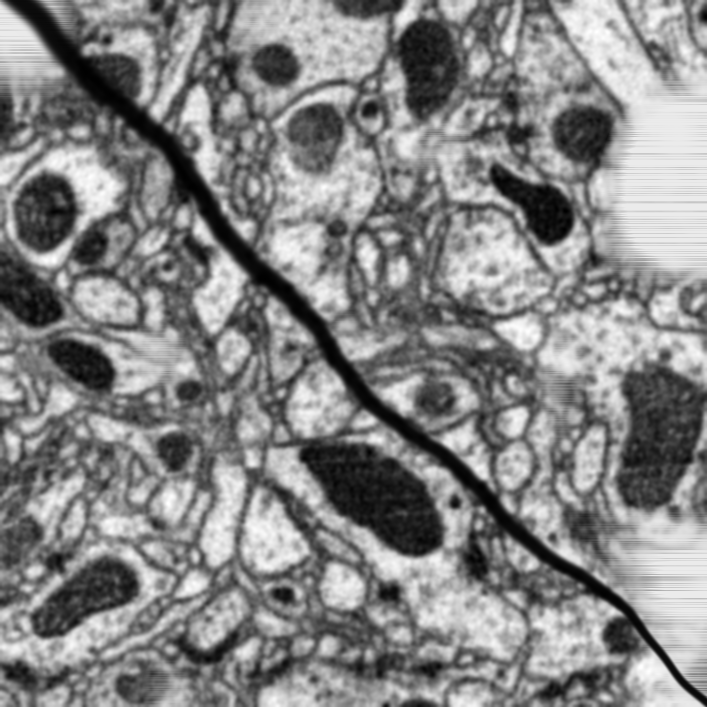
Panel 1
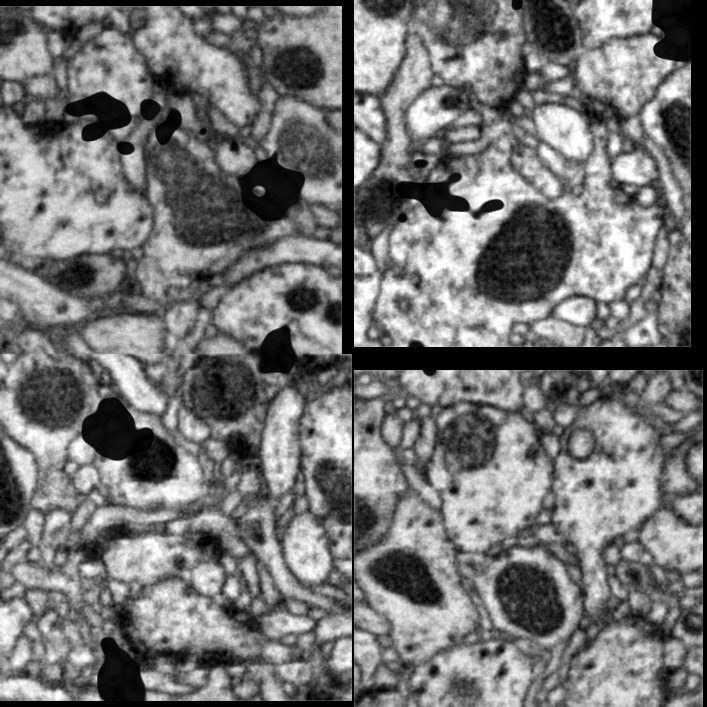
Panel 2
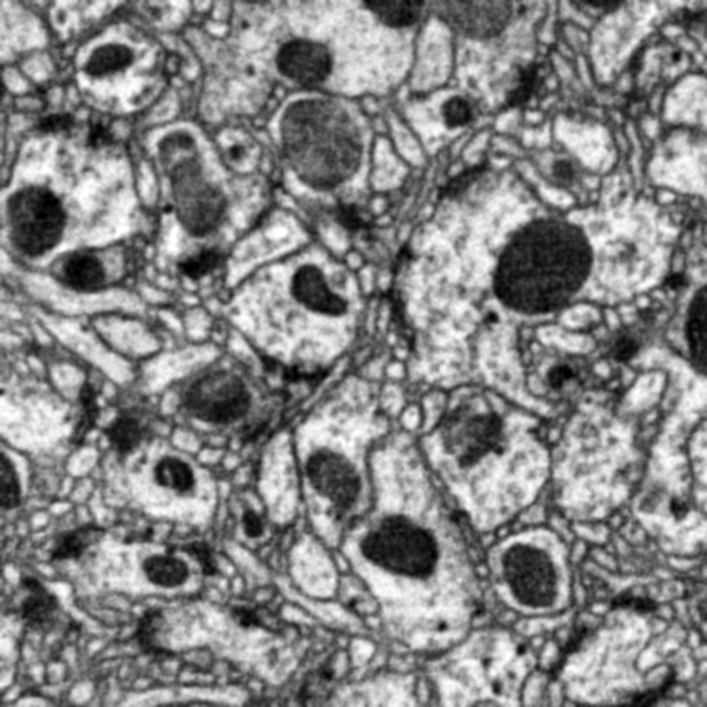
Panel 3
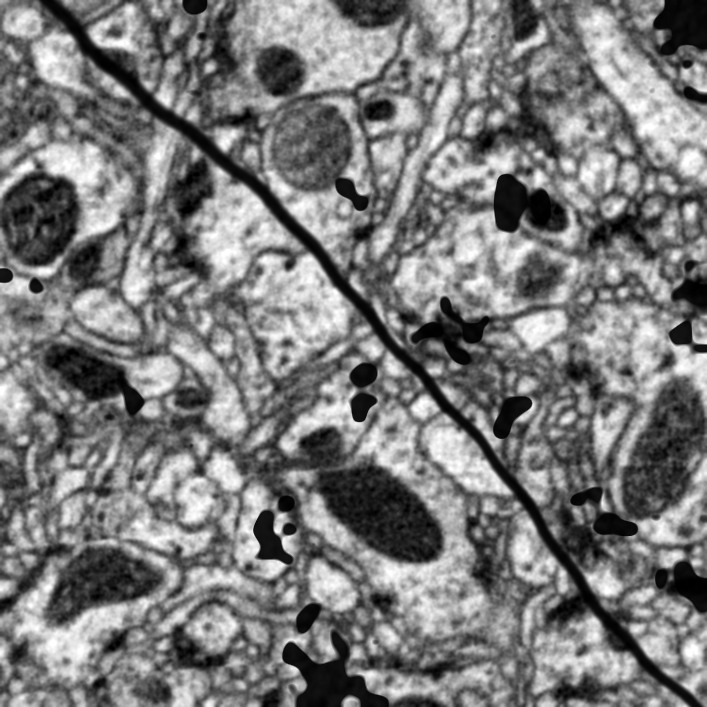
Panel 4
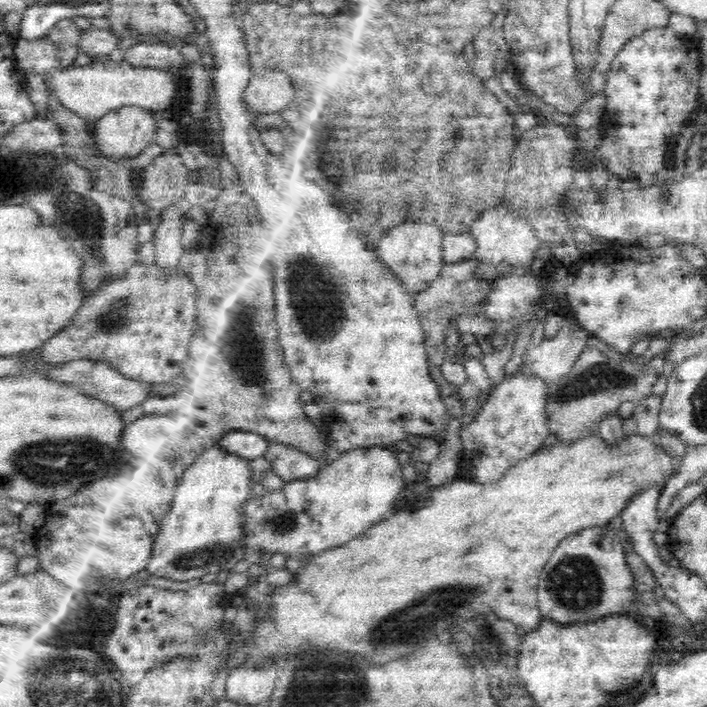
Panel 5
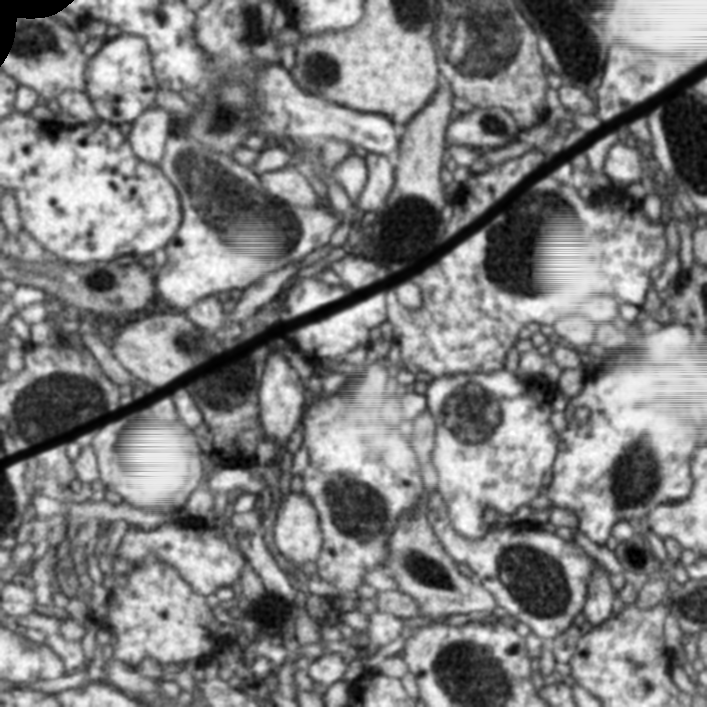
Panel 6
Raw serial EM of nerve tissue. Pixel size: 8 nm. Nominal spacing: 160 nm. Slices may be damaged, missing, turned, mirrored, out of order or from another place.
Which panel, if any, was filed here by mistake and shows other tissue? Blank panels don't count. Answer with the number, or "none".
5

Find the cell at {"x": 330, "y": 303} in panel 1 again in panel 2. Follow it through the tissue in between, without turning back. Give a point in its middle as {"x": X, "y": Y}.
{"x": 300, "y": 144}

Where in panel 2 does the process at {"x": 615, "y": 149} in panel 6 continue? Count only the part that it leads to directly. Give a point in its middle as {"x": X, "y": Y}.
{"x": 637, "y": 167}

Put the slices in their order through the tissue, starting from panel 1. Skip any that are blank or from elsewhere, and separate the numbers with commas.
1, 4, 3, 2, 6

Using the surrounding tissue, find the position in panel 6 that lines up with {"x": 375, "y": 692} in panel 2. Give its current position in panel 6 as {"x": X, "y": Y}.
{"x": 377, "y": 672}

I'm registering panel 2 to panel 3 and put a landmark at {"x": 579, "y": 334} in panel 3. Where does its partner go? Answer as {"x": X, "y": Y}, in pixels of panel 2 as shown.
{"x": 563, "y": 327}

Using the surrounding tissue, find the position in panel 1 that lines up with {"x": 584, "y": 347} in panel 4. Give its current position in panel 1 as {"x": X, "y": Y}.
{"x": 579, "y": 352}

